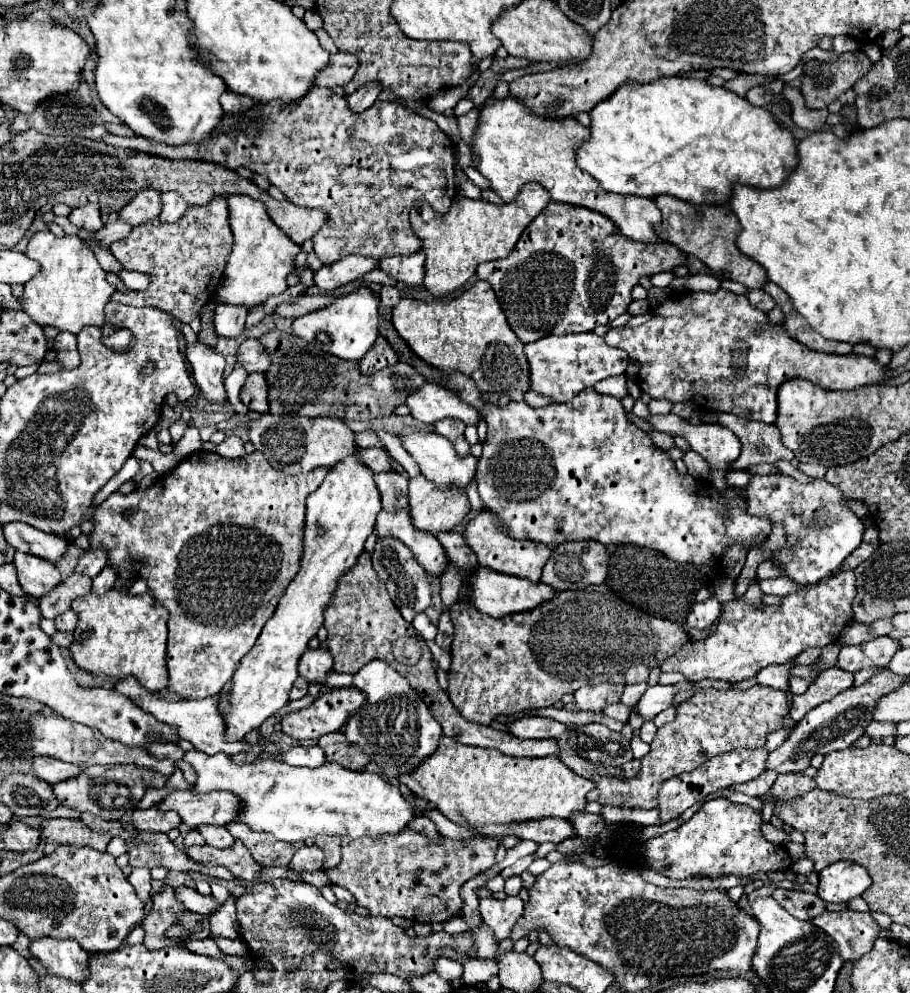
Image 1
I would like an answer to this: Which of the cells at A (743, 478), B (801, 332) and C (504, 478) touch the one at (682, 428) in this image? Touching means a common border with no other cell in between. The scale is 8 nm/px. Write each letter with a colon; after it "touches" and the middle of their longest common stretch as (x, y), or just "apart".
A: touches (725, 477)
B: apart
C: touches (716, 488)

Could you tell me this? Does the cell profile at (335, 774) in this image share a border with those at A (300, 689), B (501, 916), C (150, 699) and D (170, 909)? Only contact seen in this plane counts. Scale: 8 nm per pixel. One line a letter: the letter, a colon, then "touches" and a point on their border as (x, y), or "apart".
A: apart
B: apart
C: touches (214, 753)
D: apart

